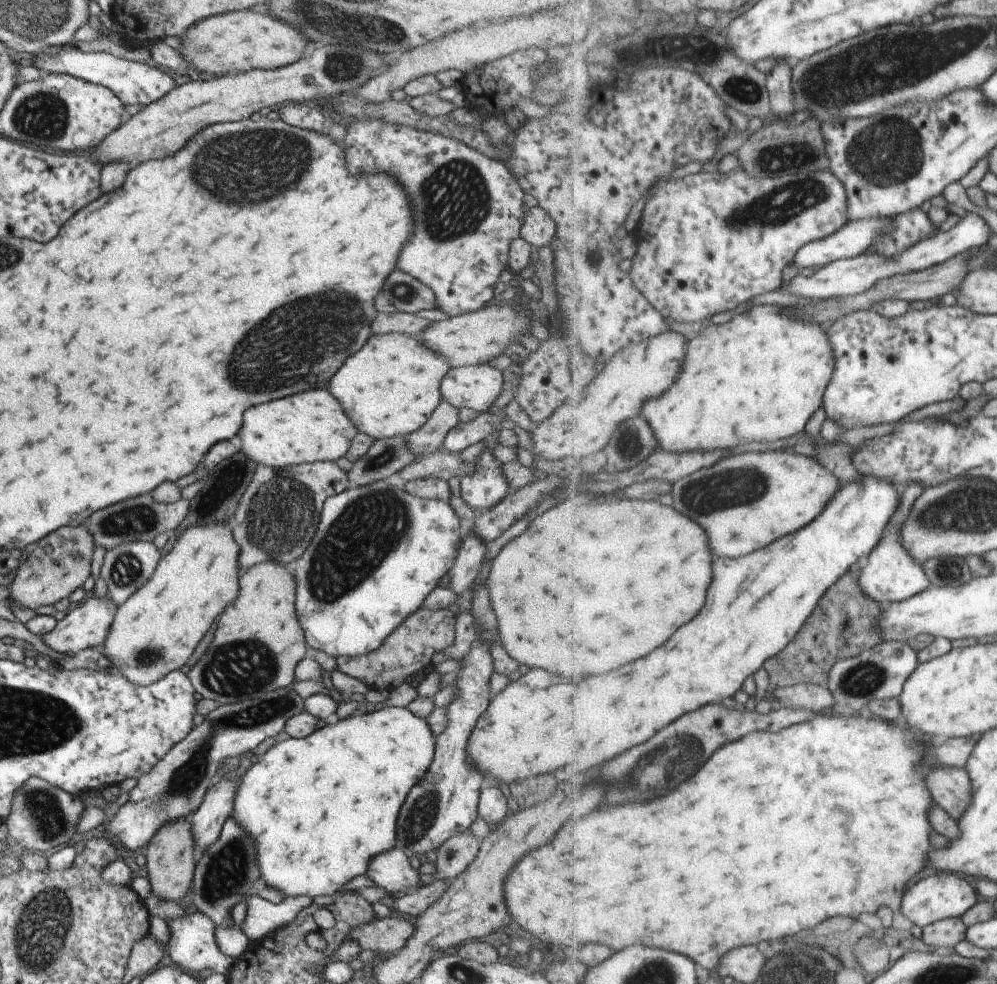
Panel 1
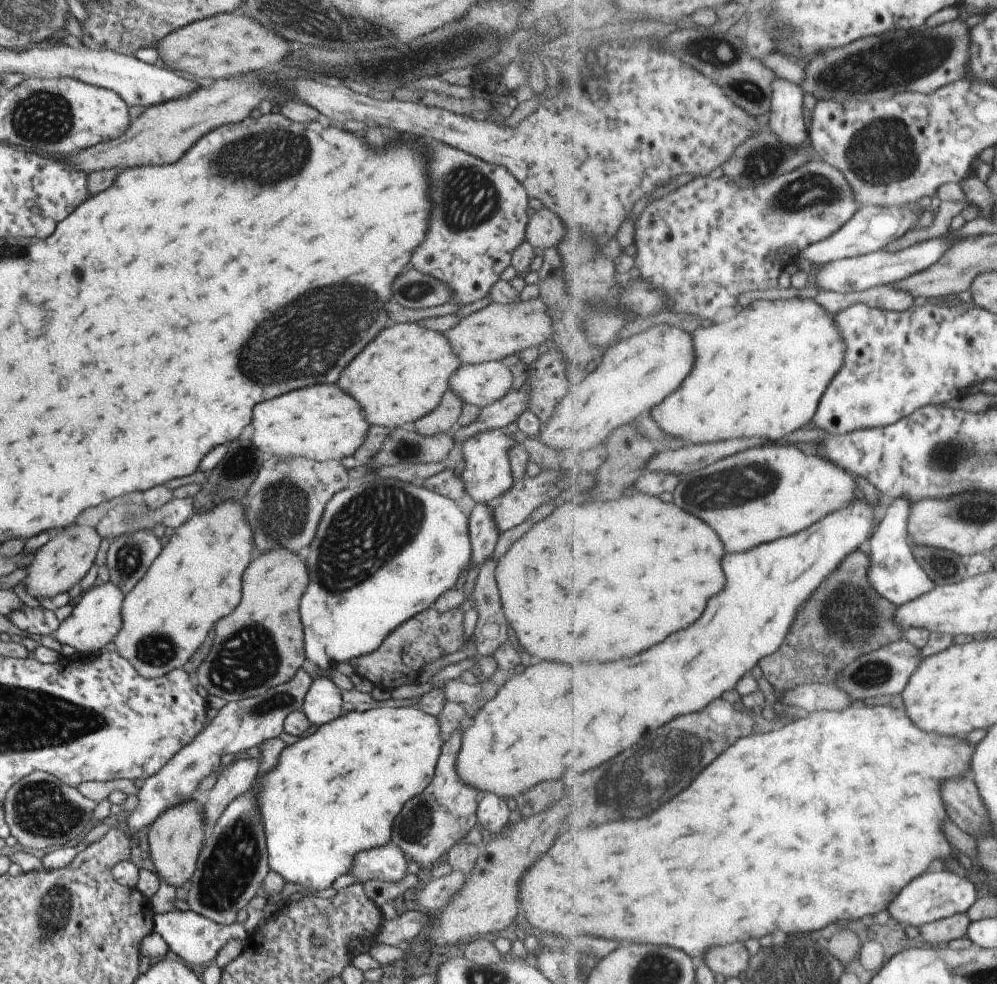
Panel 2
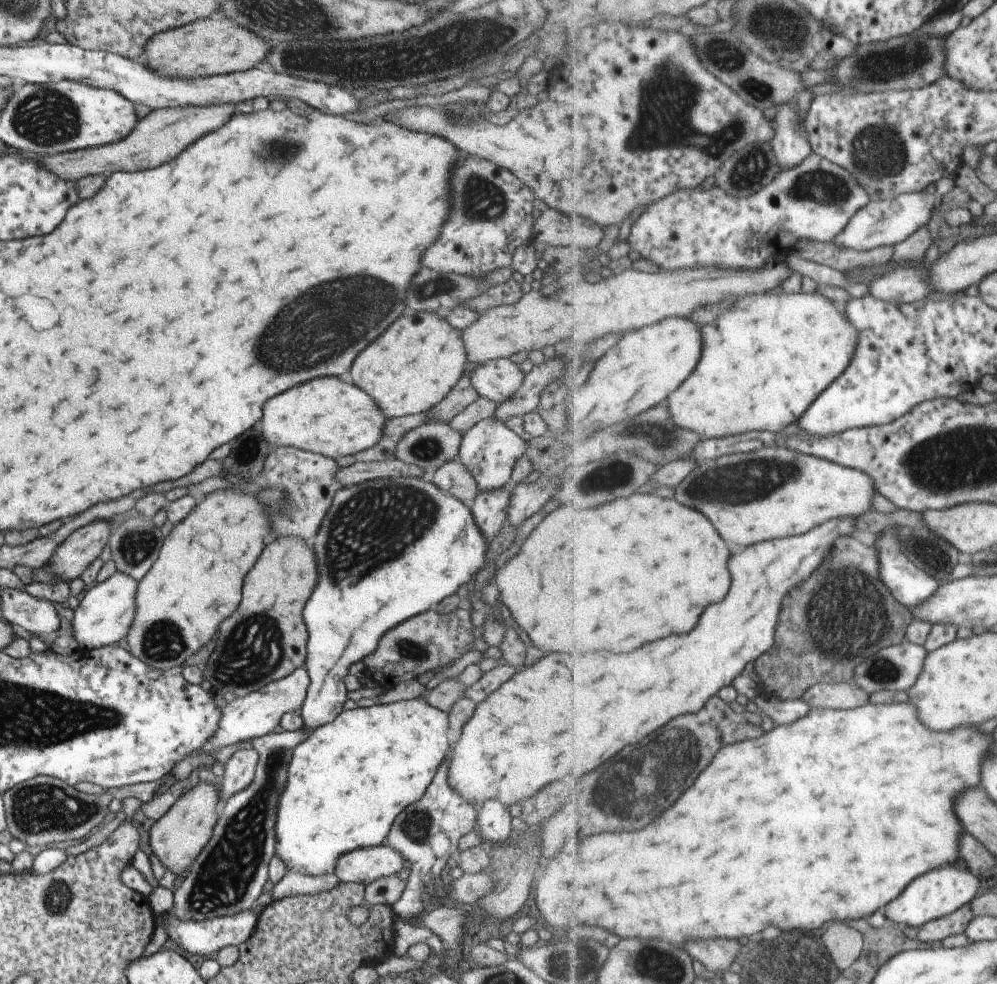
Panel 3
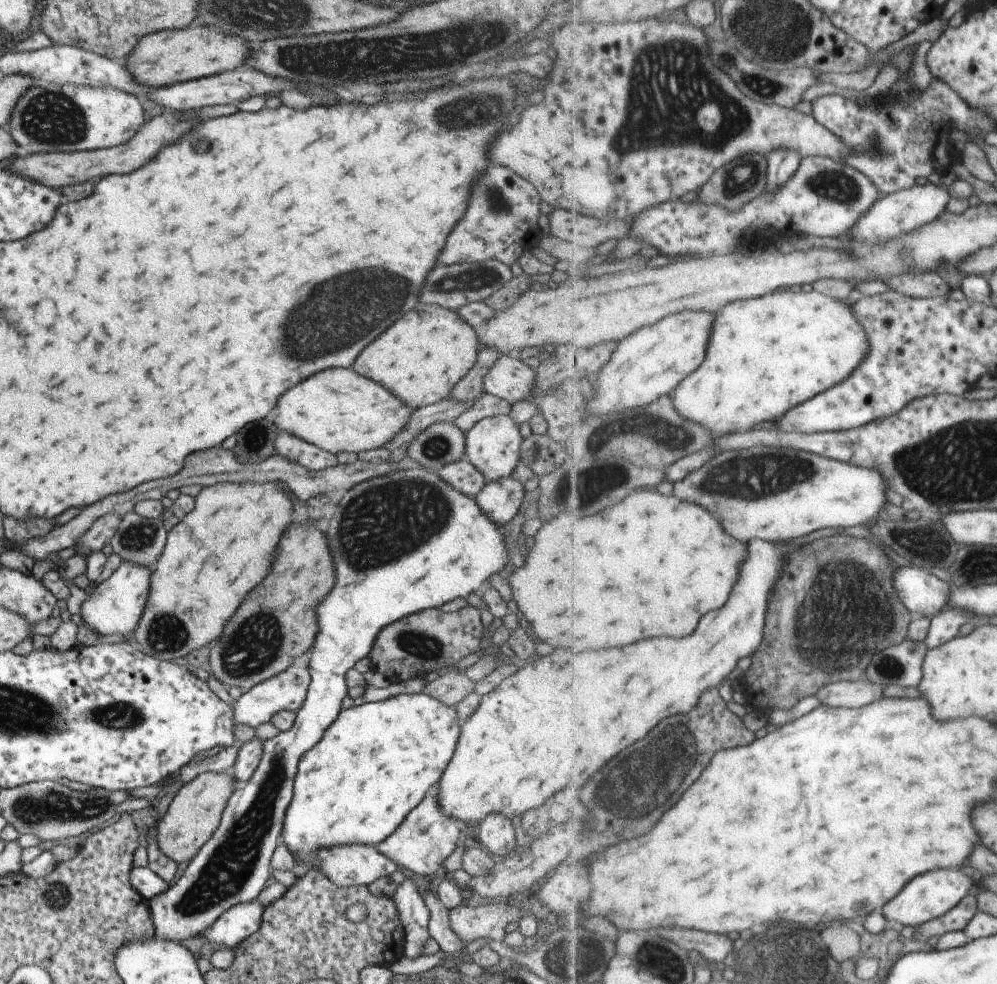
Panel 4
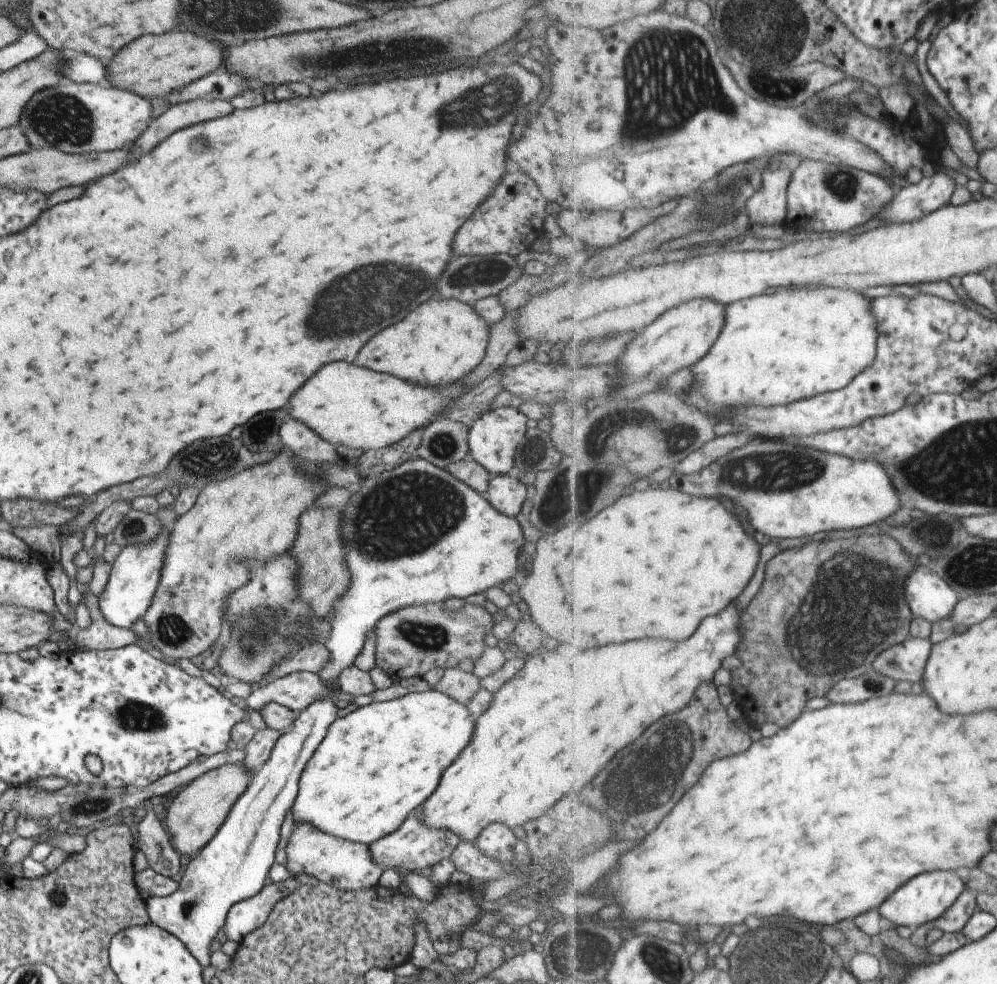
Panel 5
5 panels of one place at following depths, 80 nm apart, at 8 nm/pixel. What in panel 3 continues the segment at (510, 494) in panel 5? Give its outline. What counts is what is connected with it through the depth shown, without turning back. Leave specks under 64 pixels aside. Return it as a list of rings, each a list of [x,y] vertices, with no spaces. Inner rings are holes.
[[[508,483],[496,489],[479,491],[468,505],[475,524],[488,543],[506,520],[510,490],[513,486],[515,484]]]

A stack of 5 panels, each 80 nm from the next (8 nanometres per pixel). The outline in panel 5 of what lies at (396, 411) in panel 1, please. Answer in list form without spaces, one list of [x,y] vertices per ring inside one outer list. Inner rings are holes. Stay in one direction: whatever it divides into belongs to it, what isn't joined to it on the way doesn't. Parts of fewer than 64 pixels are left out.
[[[433,296],[374,334],[352,363],[422,387],[446,387],[481,362],[488,345],[488,330],[489,326],[469,303]]]

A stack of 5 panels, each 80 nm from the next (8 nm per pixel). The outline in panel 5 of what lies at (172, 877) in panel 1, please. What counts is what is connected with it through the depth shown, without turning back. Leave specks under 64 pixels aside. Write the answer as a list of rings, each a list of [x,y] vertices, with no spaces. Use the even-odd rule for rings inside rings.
[[[243,763],[226,764],[204,772],[192,782],[186,783],[185,788],[174,796],[165,815],[165,830],[170,836],[174,851],[189,856],[201,850],[213,838],[233,803],[248,787],[252,774]]]

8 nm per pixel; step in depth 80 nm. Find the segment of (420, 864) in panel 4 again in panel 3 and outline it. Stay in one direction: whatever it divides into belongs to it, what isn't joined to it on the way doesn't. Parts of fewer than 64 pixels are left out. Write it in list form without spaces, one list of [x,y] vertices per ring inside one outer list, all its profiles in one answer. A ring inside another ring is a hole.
[[[448,757],[437,769],[423,796],[397,814],[388,835],[384,838],[385,844],[397,852],[410,870],[402,893],[391,906],[394,914],[410,925],[413,925],[411,923],[422,914],[423,892],[428,891],[432,884],[437,882],[439,872],[443,870],[449,857],[456,854],[459,838],[475,826],[477,812],[472,805],[448,787],[447,767]]]

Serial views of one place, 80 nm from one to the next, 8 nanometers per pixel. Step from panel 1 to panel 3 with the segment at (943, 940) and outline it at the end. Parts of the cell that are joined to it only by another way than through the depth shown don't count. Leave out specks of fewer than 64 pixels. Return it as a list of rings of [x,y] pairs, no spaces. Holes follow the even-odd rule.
[[[967,904],[951,915],[923,924],[916,933],[915,939],[929,943],[942,942],[947,937],[965,933],[974,917],[972,906]]]

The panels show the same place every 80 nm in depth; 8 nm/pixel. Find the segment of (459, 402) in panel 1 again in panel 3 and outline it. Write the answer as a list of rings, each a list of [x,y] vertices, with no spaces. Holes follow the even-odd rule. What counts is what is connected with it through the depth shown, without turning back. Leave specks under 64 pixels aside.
[[[503,357],[487,361],[474,369],[470,383],[479,397],[502,403],[521,386],[523,377],[519,367],[509,357]]]

